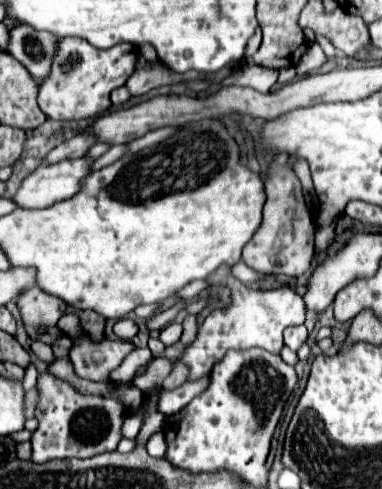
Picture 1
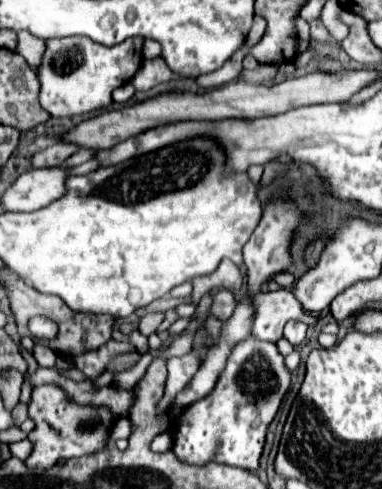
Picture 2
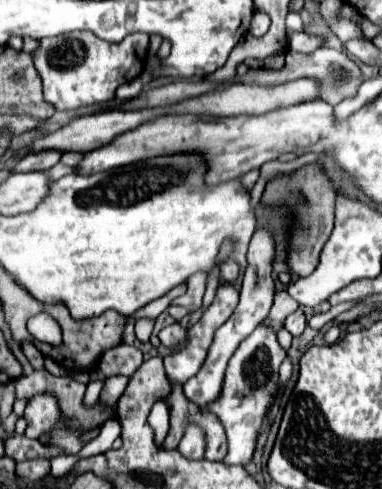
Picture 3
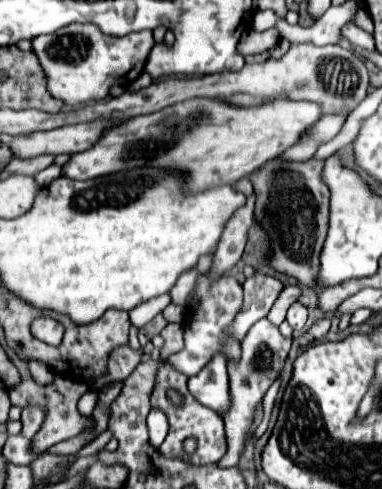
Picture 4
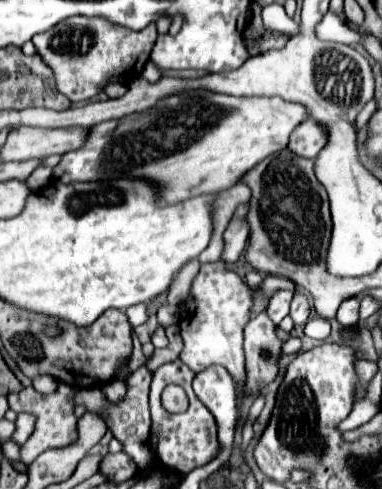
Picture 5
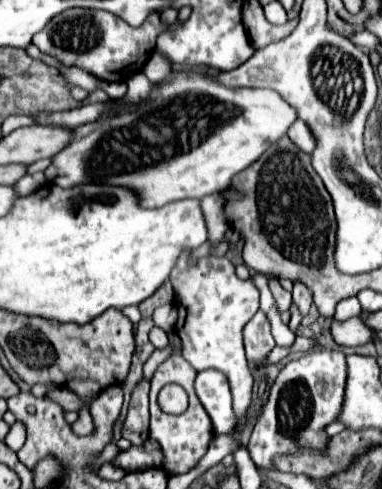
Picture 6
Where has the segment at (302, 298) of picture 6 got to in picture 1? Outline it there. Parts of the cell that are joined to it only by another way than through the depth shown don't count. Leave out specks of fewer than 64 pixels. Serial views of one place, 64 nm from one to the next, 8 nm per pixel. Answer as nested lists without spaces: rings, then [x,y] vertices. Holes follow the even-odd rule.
[[[302,324],[302,326],[292,326],[292,328],[286,328],[286,330],[284,330],[284,344],[286,344],[290,350],[294,350],[294,352],[298,352],[300,346],[302,346],[306,340],[308,340],[308,330],[306,330],[304,324]]]

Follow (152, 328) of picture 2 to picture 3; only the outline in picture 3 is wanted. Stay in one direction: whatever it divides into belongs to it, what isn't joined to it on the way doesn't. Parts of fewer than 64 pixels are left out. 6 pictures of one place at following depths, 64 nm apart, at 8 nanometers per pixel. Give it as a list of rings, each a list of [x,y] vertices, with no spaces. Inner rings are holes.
[[[140,318],[136,322],[136,336],[138,336],[138,340],[148,342],[148,338],[152,334],[152,328],[154,328],[154,322],[156,322],[154,318]]]

